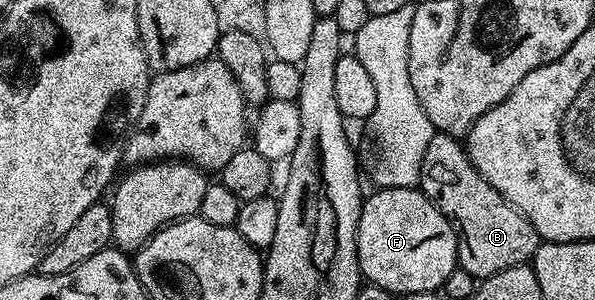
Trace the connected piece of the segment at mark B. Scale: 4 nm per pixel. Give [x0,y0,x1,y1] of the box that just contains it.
[418,133,540,280]

